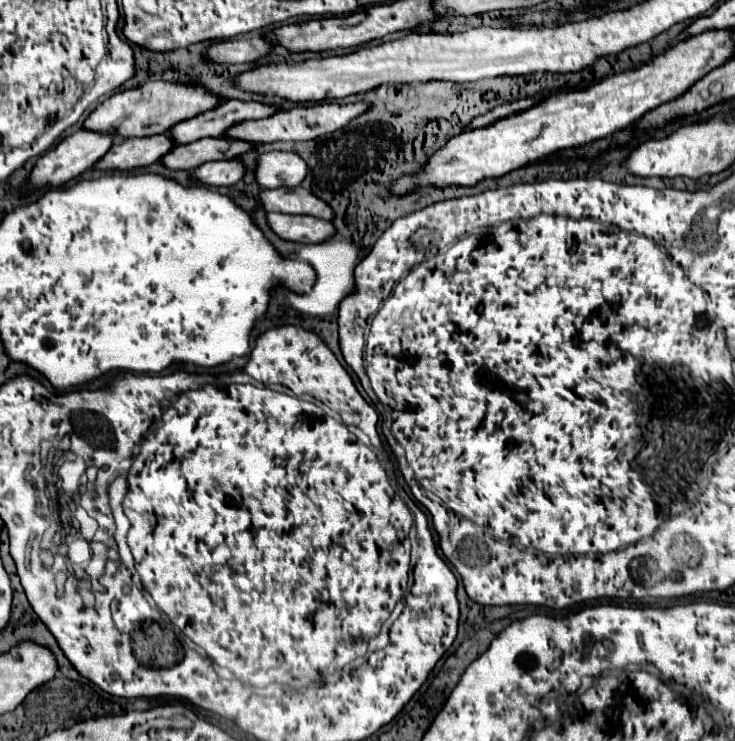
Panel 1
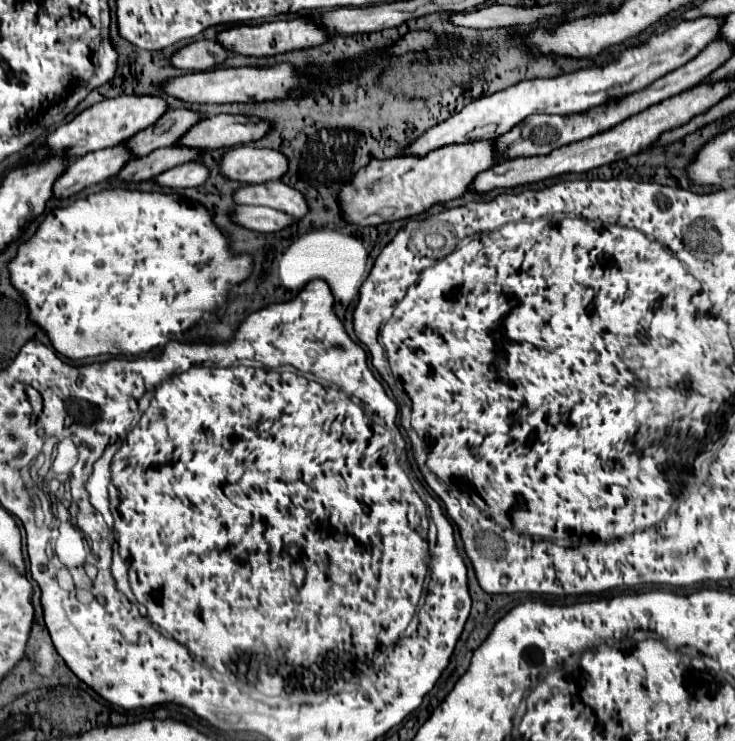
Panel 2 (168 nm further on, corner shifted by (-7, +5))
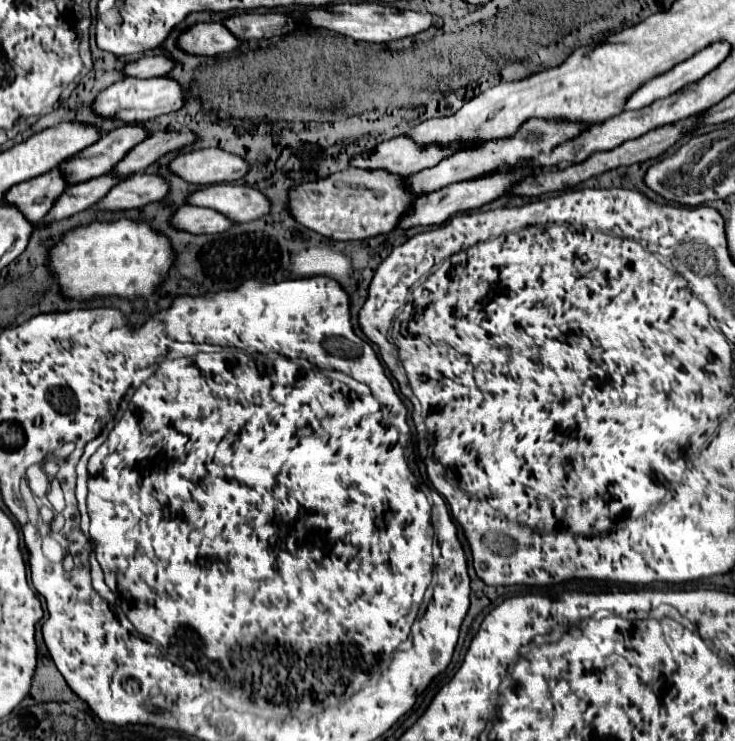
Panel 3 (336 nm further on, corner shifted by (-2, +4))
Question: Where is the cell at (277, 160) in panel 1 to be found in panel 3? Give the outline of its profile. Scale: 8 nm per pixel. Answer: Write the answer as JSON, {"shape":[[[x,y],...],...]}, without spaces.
{"shape":[[[205,148],[179,154],[169,162],[169,170],[189,184],[221,184],[241,180],[249,166],[243,158],[219,148]]]}

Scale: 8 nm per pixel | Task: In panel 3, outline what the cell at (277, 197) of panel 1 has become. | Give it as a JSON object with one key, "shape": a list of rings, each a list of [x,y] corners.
{"shape":[[[235,182],[195,190],[187,196],[187,204],[217,210],[235,224],[257,220],[269,212],[269,202],[259,190]]]}

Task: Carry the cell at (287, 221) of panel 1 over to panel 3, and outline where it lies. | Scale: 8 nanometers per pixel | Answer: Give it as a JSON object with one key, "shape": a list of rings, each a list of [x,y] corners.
{"shape":[[[187,204],[179,206],[171,216],[171,226],[175,230],[183,230],[189,234],[219,234],[231,228],[231,224],[233,222],[229,222],[223,214],[217,214],[215,210]]]}

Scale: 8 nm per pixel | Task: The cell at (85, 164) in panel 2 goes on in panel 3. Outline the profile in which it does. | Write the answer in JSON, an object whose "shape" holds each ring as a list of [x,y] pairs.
{"shape":[[[51,170],[43,176],[11,186],[3,204],[15,204],[29,222],[37,222],[51,210],[51,204],[59,198],[59,194],[63,194],[65,188],[67,182],[63,174],[59,170]]]}

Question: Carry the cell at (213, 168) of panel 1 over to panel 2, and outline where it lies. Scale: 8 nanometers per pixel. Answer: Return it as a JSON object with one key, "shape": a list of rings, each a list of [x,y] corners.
{"shape":[[[202,161],[180,165],[174,169],[168,169],[156,177],[156,183],[162,187],[172,187],[172,189],[186,189],[186,187],[200,187],[208,181],[208,167]]]}

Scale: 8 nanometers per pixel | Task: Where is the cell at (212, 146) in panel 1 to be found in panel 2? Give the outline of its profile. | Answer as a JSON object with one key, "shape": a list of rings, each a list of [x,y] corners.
{"shape":[[[166,147],[166,149],[156,149],[150,155],[138,157],[130,161],[120,173],[118,179],[122,181],[146,181],[150,177],[156,177],[176,165],[190,163],[200,159],[204,149],[184,149],[184,147]]]}

